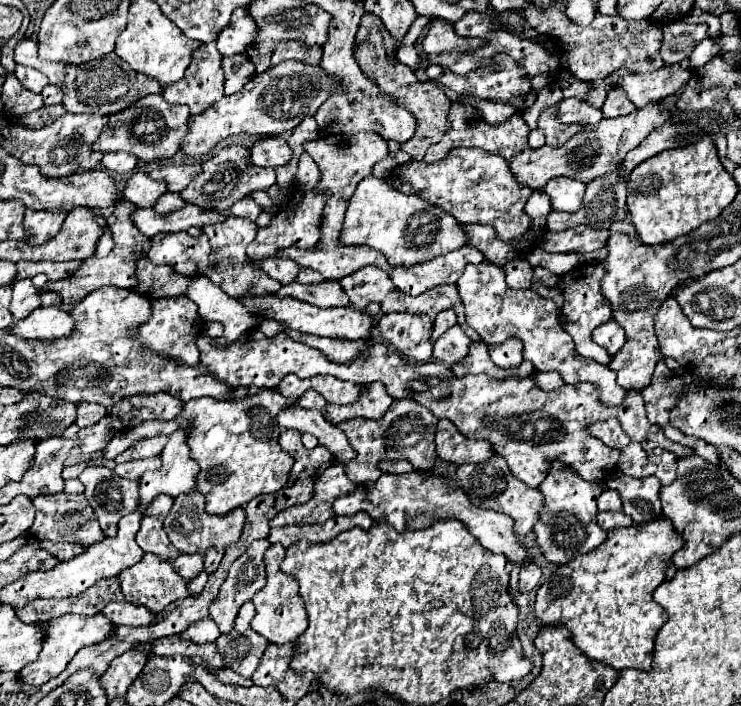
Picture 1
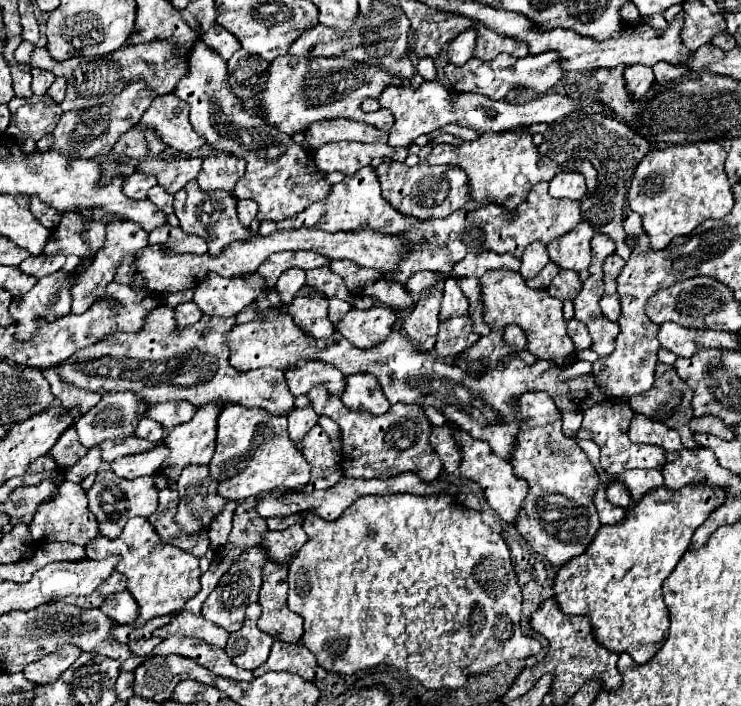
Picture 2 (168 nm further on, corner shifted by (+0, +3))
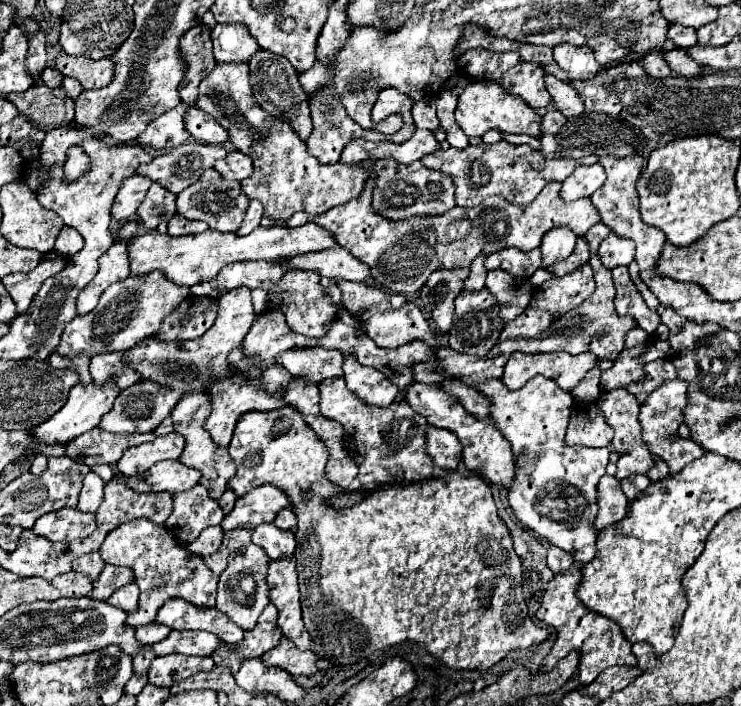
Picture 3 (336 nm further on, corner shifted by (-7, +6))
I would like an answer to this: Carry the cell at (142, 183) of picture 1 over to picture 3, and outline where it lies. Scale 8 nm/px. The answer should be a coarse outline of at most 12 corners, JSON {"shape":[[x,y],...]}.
{"shape":[[139,174],[123,180],[111,216],[123,224],[137,212],[153,182]]}

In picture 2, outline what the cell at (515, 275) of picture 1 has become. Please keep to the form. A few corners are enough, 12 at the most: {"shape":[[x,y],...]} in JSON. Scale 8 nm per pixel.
{"shape":[[540,241],[524,251],[520,273],[536,277],[550,257]]}

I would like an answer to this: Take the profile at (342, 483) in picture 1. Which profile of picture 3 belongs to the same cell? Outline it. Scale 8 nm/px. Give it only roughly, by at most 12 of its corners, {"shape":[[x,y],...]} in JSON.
{"shape":[[293,508],[277,514],[273,524],[281,530],[297,528],[297,514]]}

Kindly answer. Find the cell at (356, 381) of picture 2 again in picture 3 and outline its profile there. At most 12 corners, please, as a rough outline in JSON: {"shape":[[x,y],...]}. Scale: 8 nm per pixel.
{"shape":[[345,358],[347,388],[367,404],[389,406],[397,388],[385,374]]}

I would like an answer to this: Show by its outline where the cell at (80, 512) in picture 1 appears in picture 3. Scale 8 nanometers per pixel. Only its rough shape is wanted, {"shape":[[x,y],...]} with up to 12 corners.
{"shape":[[61,508],[41,516],[33,532],[53,542],[87,538],[95,514]]}

